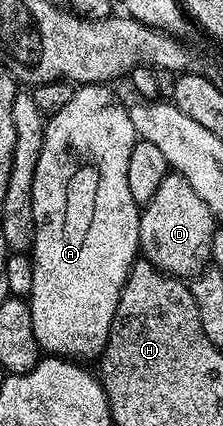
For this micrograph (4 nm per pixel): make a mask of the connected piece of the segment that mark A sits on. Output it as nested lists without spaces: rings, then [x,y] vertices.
[[[97,83],[95,85],[82,85],[79,86],[73,95],[72,101],[68,101],[59,106],[55,115],[47,118],[46,132],[44,134],[44,142],[42,143],[42,155],[38,155],[38,167],[34,171],[34,185],[32,187],[32,218],[34,219],[34,227],[36,230],[32,232],[32,248],[30,250],[30,256],[32,258],[32,266],[34,267],[34,283],[32,284],[32,292],[30,294],[30,304],[32,307],[32,327],[34,329],[34,339],[40,344],[41,350],[45,354],[55,355],[63,357],[65,359],[79,359],[81,362],[88,363],[88,360],[99,358],[100,354],[104,352],[106,347],[106,339],[108,338],[108,332],[112,326],[112,320],[114,319],[114,311],[118,307],[118,299],[120,298],[120,292],[122,287],[126,283],[128,278],[128,272],[131,271],[132,265],[138,260],[138,250],[140,248],[140,214],[142,212],[141,206],[137,205],[134,195],[130,195],[130,183],[126,180],[126,170],[130,167],[130,151],[134,151],[138,136],[134,129],[133,123],[131,123],[130,115],[128,114],[125,102],[120,102],[114,94],[111,93],[111,88],[105,87],[103,84]]]

